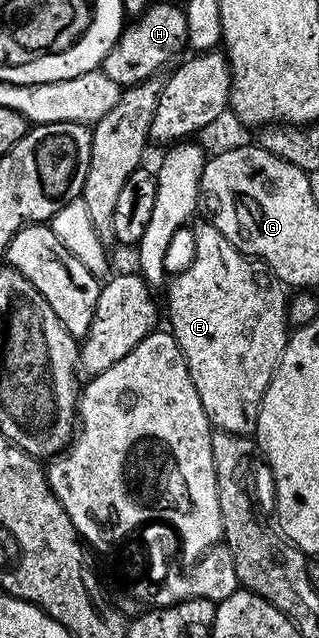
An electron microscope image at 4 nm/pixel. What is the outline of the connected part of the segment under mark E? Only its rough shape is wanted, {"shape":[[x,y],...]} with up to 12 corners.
{"shape":[[195,226],[168,328],[204,414],[253,437],[287,289]]}

